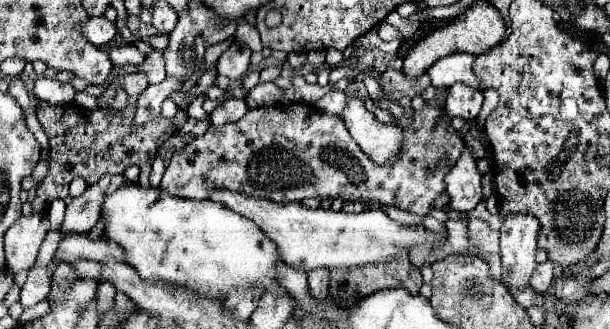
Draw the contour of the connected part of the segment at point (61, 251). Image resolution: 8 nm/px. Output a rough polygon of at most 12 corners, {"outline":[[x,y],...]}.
{"outline":[[88,235],[64,237],[56,249],[60,261],[114,259],[116,245],[92,241]]}

